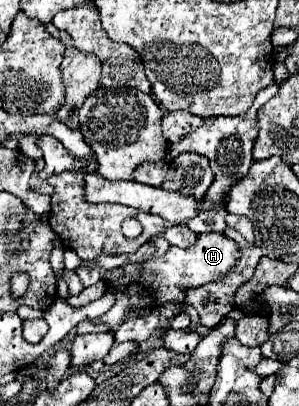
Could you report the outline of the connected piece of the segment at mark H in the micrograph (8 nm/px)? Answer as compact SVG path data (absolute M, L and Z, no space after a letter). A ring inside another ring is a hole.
M204 233L188 249L170 247L164 257L150 259L150 261L144 261L144 263L126 263L124 265L124 271L126 271L124 277L120 277L114 283L108 283L108 287L118 289L120 295L116 297L114 307L104 317L100 317L100 321L110 325L110 327L116 327L128 317L130 307L156 309L158 303L184 301L186 289L202 287L206 283L224 279L234 269L240 255L242 253L240 253L238 245L232 239L228 239L224 233Z

